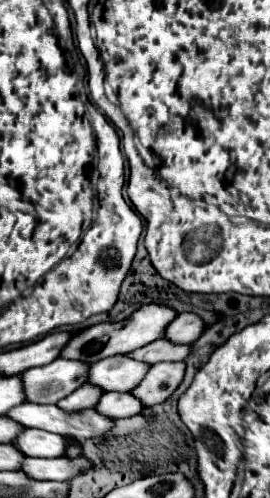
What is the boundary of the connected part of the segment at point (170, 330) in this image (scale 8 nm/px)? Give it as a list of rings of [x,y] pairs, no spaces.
[[[184,312],[178,314],[174,322],[170,322],[170,326],[166,326],[166,336],[162,338],[174,344],[190,344],[202,334],[202,330],[204,330],[204,322],[196,314]]]

